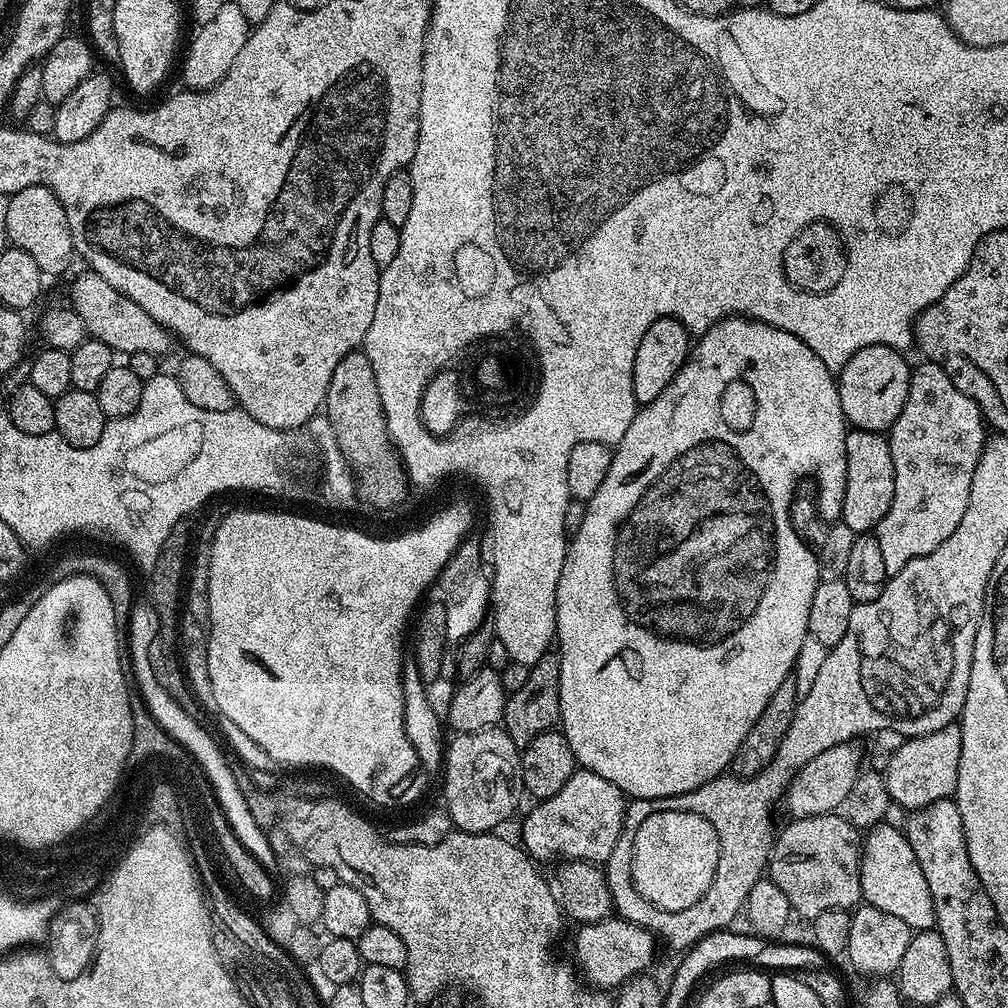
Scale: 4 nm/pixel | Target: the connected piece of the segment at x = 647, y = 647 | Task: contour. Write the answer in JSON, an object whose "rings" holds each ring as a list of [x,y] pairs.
{"rings":[[[728,316],[725,320],[719,320],[710,330],[699,333],[700,340],[691,345],[686,362],[678,374],[674,374],[674,382],[654,398],[654,402],[643,405],[637,411],[634,422],[630,422],[626,434],[621,438],[620,443],[615,445],[610,470],[606,473],[606,479],[602,481],[602,486],[598,486],[598,494],[594,498],[586,501],[584,506],[584,517],[582,526],[578,534],[574,534],[566,544],[564,561],[562,562],[562,574],[558,574],[556,583],[556,639],[562,662],[562,674],[560,675],[560,723],[559,727],[564,733],[564,737],[570,742],[570,750],[574,750],[574,758],[577,765],[585,772],[593,772],[601,778],[606,778],[606,782],[614,782],[618,790],[623,792],[625,797],[633,800],[653,800],[654,798],[666,798],[667,796],[677,796],[692,792],[698,786],[710,782],[716,776],[725,775],[729,771],[734,754],[742,746],[742,738],[750,734],[750,726],[758,722],[758,717],[762,715],[762,710],[766,710],[766,702],[770,702],[770,697],[774,695],[774,690],[782,686],[782,682],[787,676],[793,675],[797,667],[796,659],[798,650],[802,650],[802,642],[808,636],[808,623],[810,622],[810,602],[814,602],[814,590],[820,585],[820,564],[816,560],[815,551],[806,543],[803,535],[798,531],[797,525],[792,524],[788,517],[788,507],[792,504],[792,491],[796,488],[796,483],[803,476],[813,476],[816,479],[816,488],[820,491],[820,512],[819,515],[829,522],[840,520],[842,510],[842,498],[846,494],[846,438],[850,431],[850,425],[842,414],[842,402],[840,401],[840,386],[837,377],[794,334],[790,334],[781,328],[775,328],[769,324],[764,324],[761,320],[753,320],[746,316]]]}

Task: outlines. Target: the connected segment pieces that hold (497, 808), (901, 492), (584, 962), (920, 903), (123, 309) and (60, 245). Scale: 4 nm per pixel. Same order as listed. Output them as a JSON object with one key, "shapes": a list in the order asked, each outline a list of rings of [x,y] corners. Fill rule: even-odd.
{"shapes":[[[[497,726],[495,728],[487,728],[481,732],[461,732],[453,735],[451,739],[447,741],[446,751],[444,753],[444,762],[442,765],[442,777],[444,776],[444,801],[442,801],[443,807],[450,814],[453,825],[461,832],[492,832],[499,824],[504,824],[512,816],[512,811],[516,808],[516,788],[521,787],[520,783],[520,754],[521,749],[511,738],[508,737],[508,733],[504,731],[503,727]]],[[[920,362],[912,368],[906,406],[902,406],[902,414],[898,414],[886,433],[890,458],[894,458],[894,502],[890,502],[886,518],[874,529],[889,576],[898,574],[906,562],[922,558],[930,554],[930,550],[938,550],[938,546],[954,534],[958,522],[962,522],[962,514],[966,514],[970,502],[970,484],[986,443],[984,428],[986,421],[979,406],[950,382],[946,370],[931,362]]],[[[609,918],[593,924],[581,924],[575,930],[576,937],[572,940],[572,952],[576,955],[574,964],[589,985],[600,990],[616,990],[631,976],[639,976],[651,969],[648,967],[656,956],[658,941],[642,926],[629,920]]],[[[881,822],[867,833],[860,853],[860,894],[864,904],[886,910],[886,914],[894,914],[894,918],[902,918],[902,922],[914,930],[936,926],[930,886],[926,886],[922,866],[918,866],[918,858],[914,858],[914,850],[910,850],[907,835],[899,828]]],[[[84,270],[84,273],[72,284],[72,307],[82,318],[84,331],[89,337],[98,342],[106,342],[106,346],[112,348],[113,353],[124,352],[125,357],[134,354],[154,354],[157,358],[164,358],[164,355],[172,348],[173,333],[164,328],[138,302],[130,302],[126,294],[114,290],[106,278],[91,270]]],[[[26,186],[26,190],[18,190],[8,197],[6,236],[11,247],[26,250],[26,254],[38,262],[38,270],[42,270],[45,277],[52,278],[66,271],[74,261],[66,210],[62,210],[62,202],[58,202],[56,195],[46,186]]]]}

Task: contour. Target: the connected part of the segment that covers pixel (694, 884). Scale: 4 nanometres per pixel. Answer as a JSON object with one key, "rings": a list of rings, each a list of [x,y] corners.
{"rings":[[[659,811],[650,815],[633,836],[631,878],[642,898],[667,912],[689,909],[716,876],[720,843],[705,816],[690,811]]]}

